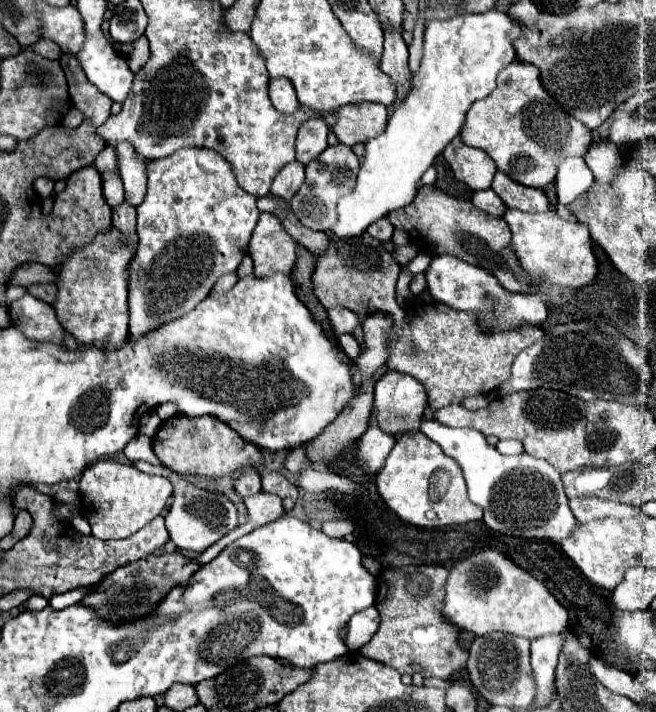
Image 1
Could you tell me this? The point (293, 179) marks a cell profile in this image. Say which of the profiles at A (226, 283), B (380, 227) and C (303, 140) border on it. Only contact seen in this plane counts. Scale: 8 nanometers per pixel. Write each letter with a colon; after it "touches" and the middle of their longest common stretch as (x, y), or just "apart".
A: apart
B: apart
C: touches (299, 161)

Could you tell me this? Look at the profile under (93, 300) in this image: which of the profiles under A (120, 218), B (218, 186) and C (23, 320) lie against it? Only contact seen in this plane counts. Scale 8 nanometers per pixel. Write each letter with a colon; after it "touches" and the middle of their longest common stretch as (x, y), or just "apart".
A: touches (123, 236)
B: touches (127, 294)
C: touches (57, 318)

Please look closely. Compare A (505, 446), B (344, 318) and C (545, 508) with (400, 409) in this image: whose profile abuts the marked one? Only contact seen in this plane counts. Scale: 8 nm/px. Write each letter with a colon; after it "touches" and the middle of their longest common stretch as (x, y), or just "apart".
A: apart
B: apart
C: touches (419, 423)

